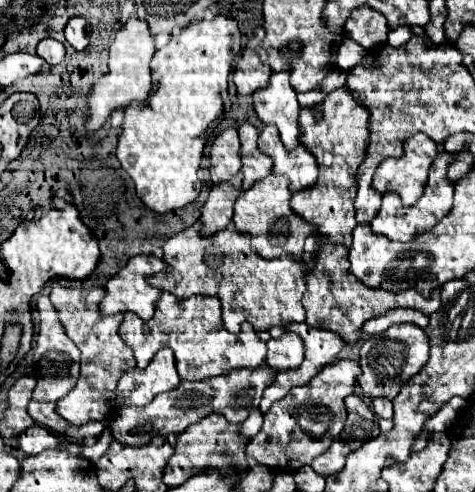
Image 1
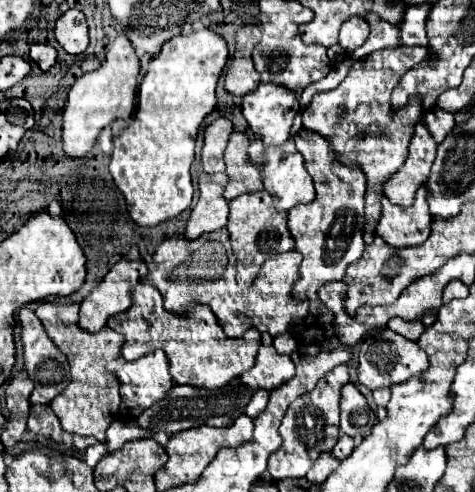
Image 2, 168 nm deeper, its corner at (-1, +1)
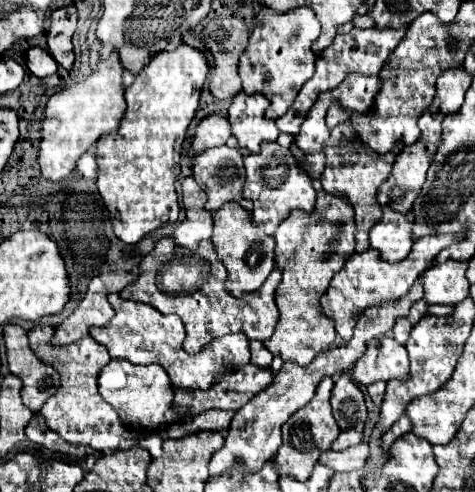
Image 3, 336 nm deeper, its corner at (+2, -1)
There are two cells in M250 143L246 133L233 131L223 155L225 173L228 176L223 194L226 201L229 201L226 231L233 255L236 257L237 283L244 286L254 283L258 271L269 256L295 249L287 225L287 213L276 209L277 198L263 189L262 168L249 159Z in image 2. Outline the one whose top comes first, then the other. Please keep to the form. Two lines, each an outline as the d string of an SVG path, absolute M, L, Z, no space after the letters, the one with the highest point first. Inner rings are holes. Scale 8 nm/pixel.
M233 131L229 136L223 155L228 176L228 182L223 187L226 201L263 189L262 168L249 159L250 143L246 133Z
M262 189L260 192L242 194L229 201L226 224L228 241L236 257L237 283L251 285L269 256L295 249L295 243L287 225L287 213L276 209L277 198Z

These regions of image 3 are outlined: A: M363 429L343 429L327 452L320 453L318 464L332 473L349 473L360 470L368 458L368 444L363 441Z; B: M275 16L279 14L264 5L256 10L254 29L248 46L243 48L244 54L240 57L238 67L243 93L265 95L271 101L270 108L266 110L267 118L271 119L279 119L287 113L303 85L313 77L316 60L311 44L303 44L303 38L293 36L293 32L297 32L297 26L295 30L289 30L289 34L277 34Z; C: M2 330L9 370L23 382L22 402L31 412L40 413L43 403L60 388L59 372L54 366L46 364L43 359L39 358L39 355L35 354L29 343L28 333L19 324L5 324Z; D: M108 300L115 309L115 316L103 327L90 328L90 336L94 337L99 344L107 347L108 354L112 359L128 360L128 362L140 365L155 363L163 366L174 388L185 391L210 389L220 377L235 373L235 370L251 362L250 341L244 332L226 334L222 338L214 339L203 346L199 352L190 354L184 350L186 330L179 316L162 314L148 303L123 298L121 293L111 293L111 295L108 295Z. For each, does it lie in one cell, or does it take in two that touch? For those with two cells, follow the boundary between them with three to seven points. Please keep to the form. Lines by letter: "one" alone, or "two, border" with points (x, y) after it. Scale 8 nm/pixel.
A: two, border (362, 441), (342, 450), (330, 449)
B: one
C: one
D: one

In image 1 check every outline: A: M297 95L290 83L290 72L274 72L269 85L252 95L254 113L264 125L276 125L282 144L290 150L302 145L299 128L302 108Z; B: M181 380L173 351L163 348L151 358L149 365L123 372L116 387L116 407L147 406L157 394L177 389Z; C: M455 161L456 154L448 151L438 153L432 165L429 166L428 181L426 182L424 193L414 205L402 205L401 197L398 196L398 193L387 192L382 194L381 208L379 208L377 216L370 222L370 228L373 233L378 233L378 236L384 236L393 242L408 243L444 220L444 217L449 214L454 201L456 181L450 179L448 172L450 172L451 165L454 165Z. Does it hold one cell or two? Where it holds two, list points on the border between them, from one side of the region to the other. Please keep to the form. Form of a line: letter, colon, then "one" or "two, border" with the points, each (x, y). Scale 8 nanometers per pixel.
A: one
B: one
C: one

